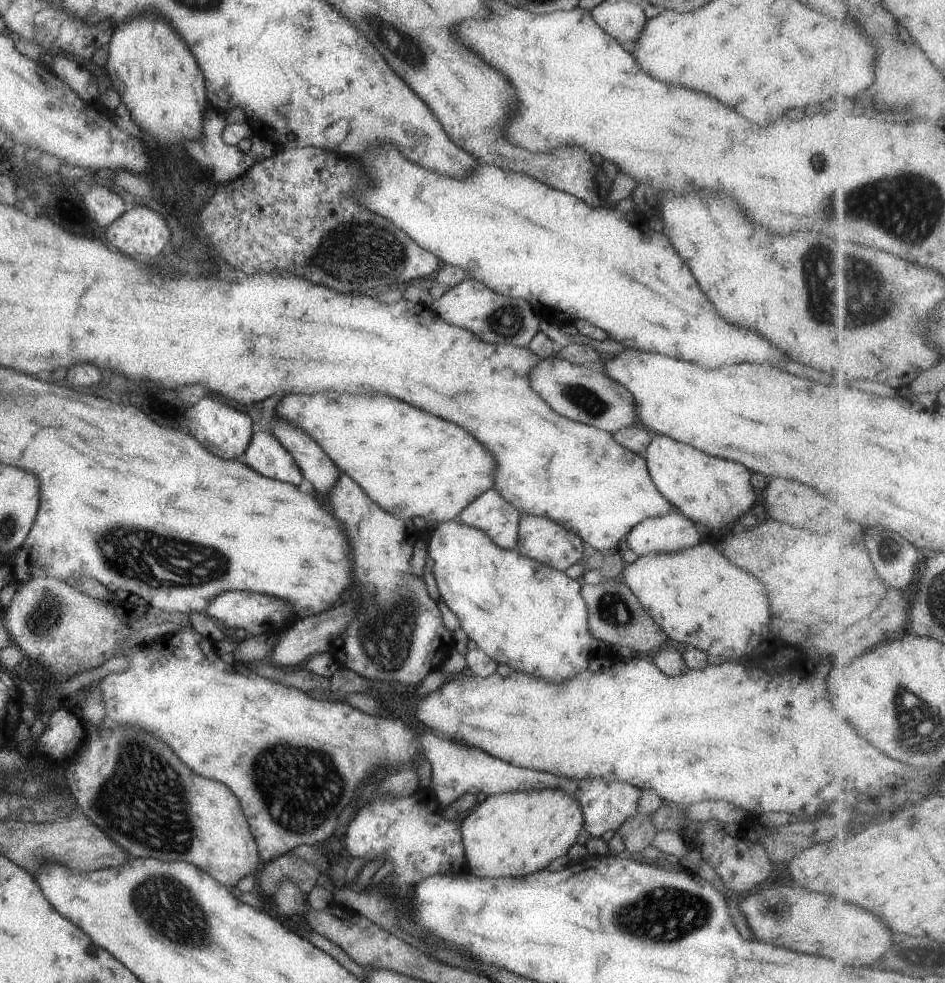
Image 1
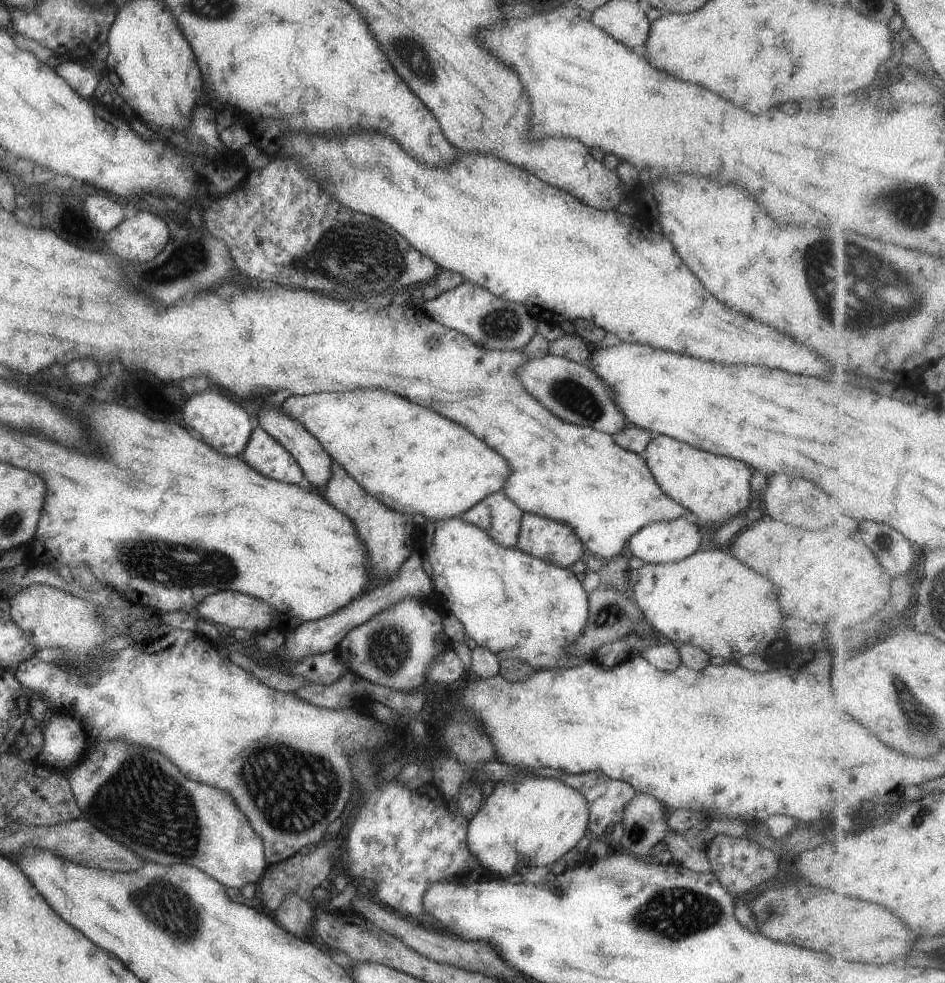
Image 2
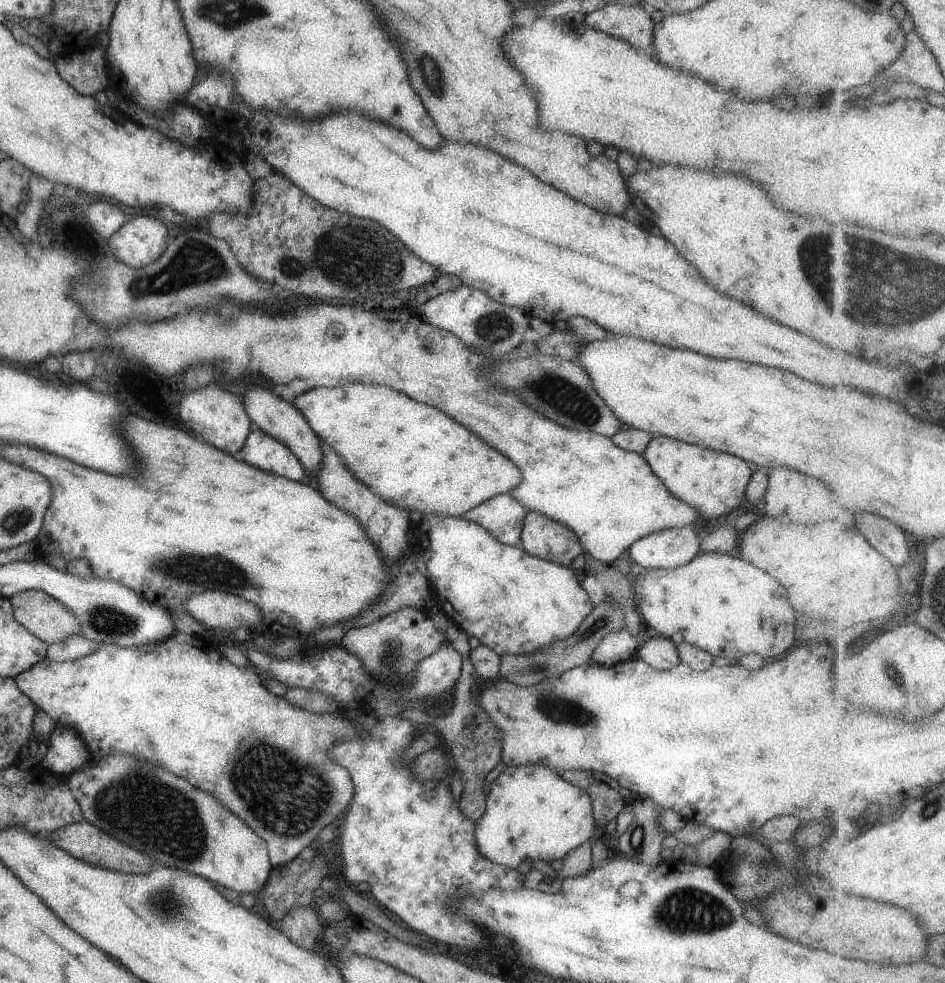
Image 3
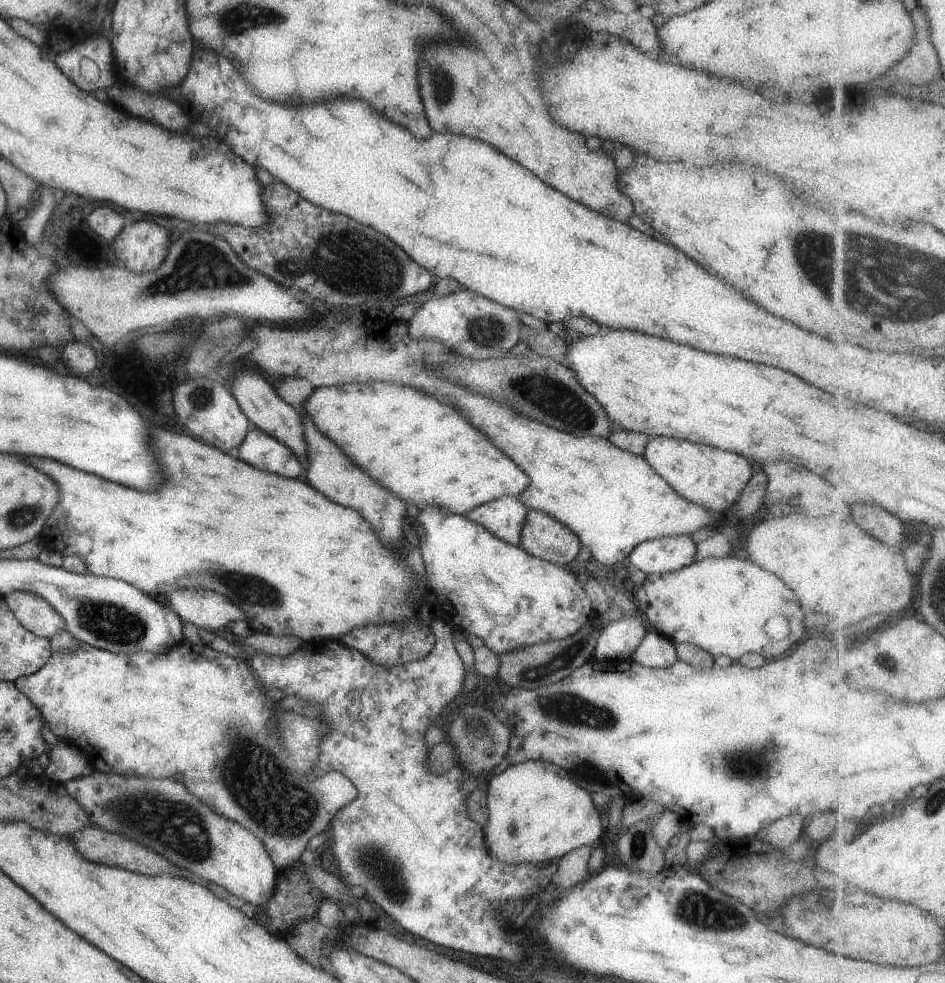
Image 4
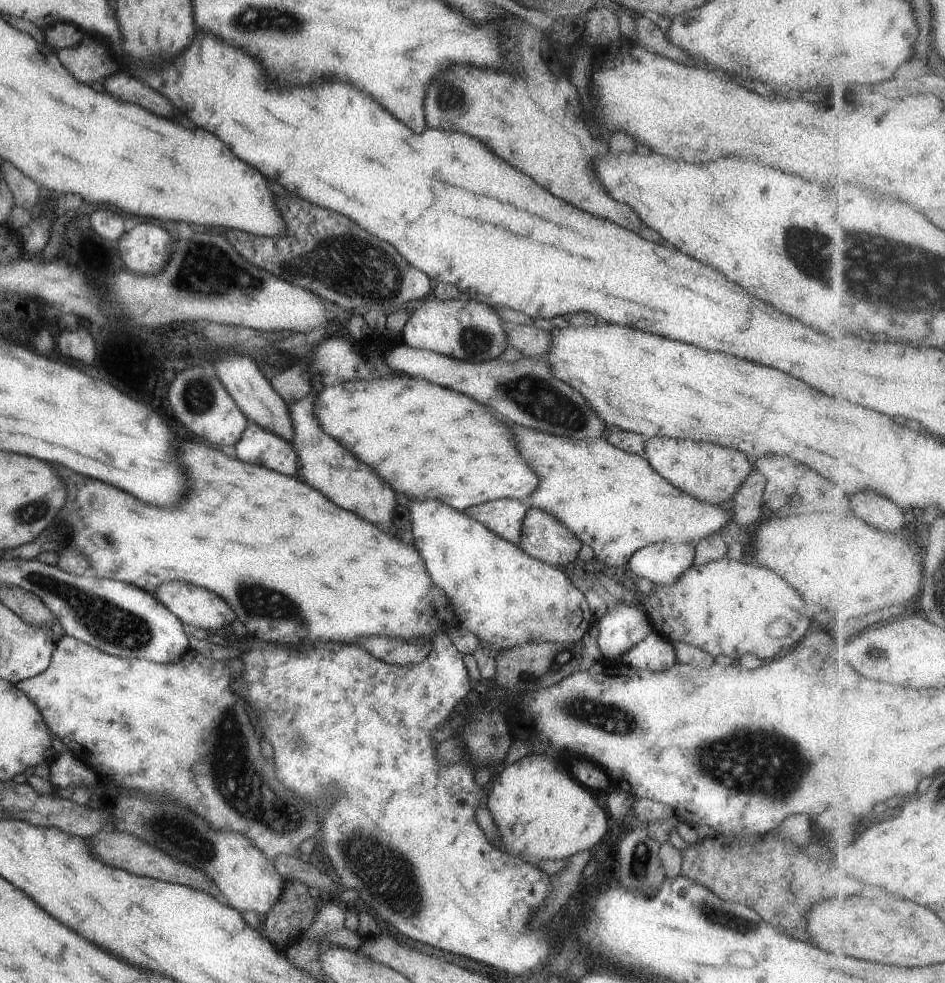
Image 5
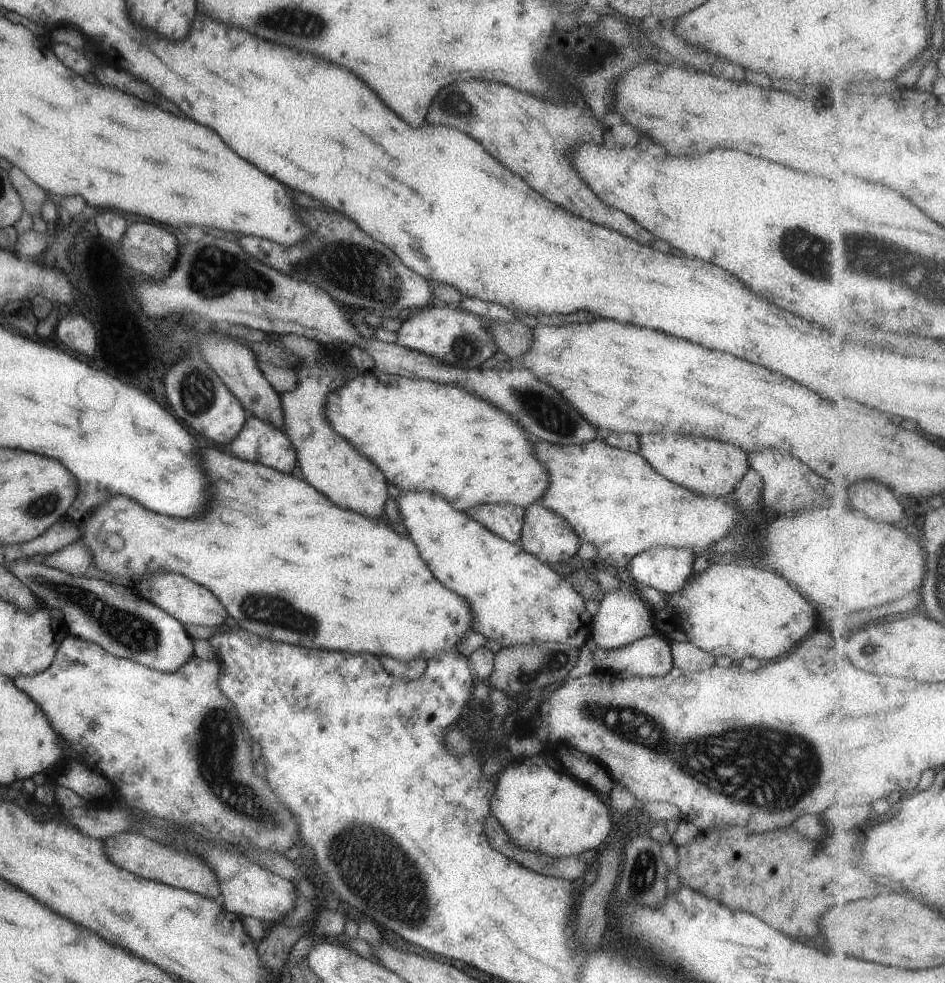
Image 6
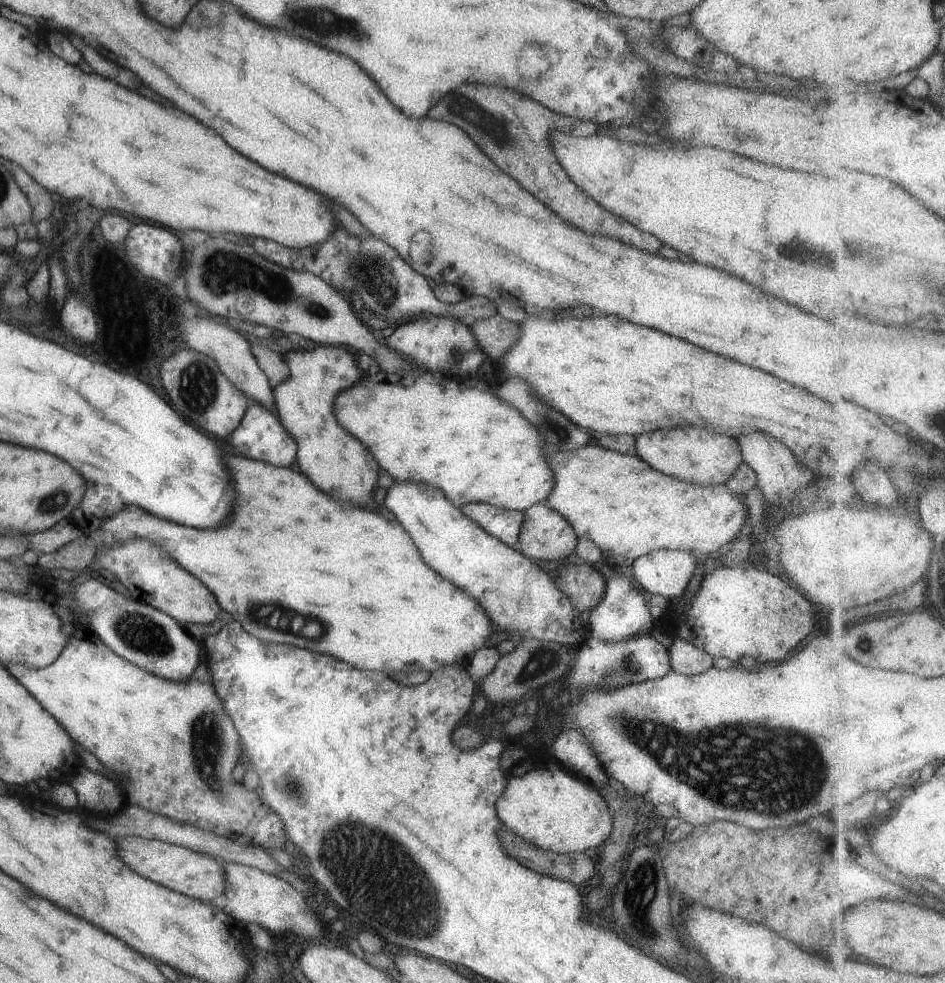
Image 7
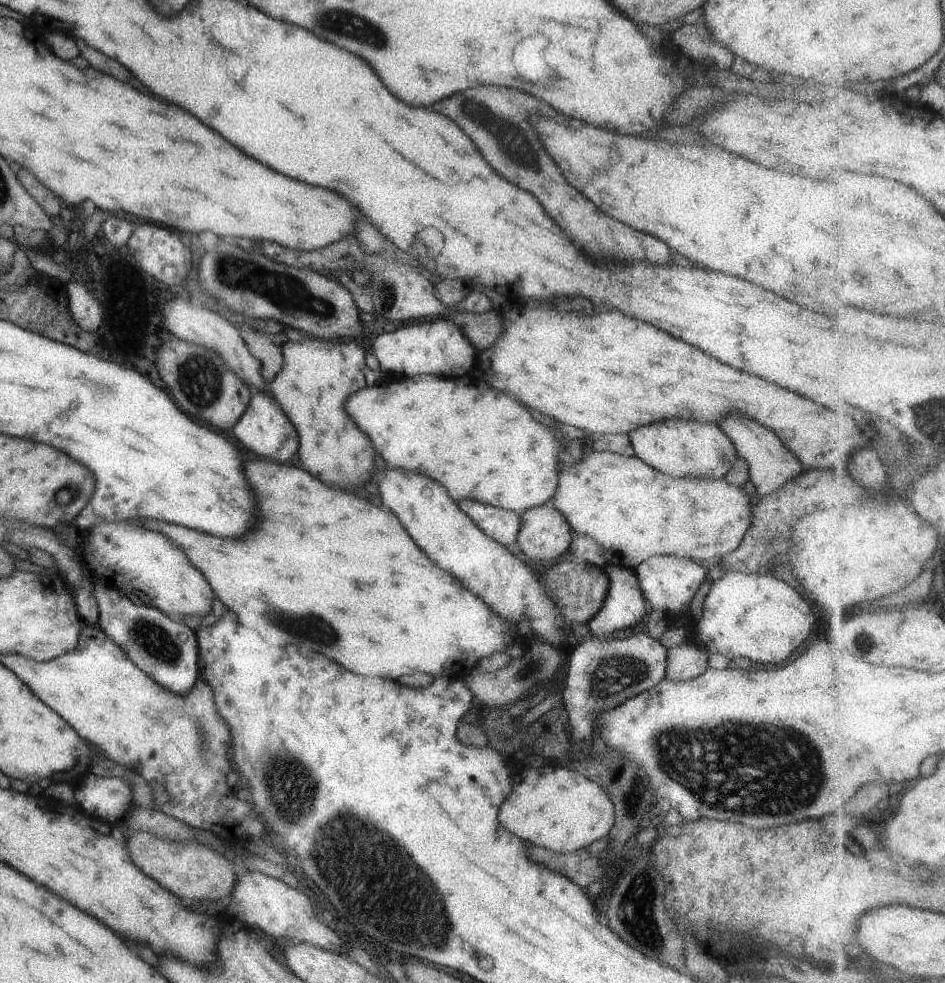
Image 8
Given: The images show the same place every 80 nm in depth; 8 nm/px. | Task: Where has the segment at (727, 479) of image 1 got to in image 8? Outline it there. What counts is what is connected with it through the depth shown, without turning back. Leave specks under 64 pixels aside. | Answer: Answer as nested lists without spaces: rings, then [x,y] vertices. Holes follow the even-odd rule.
[[[664,419],[649,426],[639,426],[629,432],[628,439],[635,457],[671,476],[720,479],[737,458],[733,443],[717,425],[691,419]]]

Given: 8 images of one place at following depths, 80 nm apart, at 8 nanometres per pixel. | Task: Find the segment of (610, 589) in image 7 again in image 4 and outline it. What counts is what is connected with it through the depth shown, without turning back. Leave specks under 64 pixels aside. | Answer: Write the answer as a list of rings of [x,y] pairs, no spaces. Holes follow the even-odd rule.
[[[639,612],[632,616],[623,615],[620,619],[609,620],[597,637],[593,658],[601,662],[629,660],[644,637],[644,626]]]

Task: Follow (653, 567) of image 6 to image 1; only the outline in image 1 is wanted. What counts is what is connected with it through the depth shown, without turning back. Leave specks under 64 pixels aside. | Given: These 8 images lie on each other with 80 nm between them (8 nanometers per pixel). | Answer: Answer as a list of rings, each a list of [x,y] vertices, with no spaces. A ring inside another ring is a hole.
[[[677,510],[644,518],[623,536],[623,546],[637,556],[647,552],[675,553],[695,546],[698,542],[699,534],[694,522]]]

